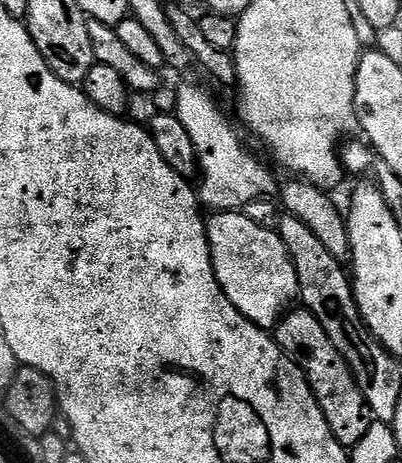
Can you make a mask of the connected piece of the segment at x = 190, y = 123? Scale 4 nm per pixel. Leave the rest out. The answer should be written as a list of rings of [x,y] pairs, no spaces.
[[[180,87],[177,90],[175,114],[186,125],[190,141],[194,141],[198,164],[198,198],[209,212],[240,211],[247,203],[273,194],[272,175],[240,144],[234,128],[228,124],[220,107],[200,87]]]

